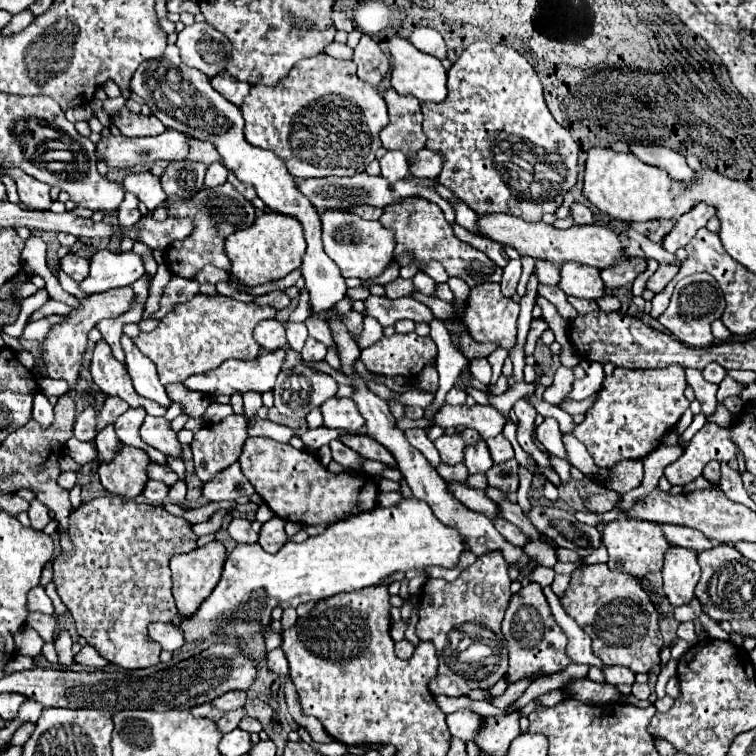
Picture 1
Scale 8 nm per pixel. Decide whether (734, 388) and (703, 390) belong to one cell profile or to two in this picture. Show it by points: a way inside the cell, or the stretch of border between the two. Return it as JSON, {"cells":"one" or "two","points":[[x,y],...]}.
{"cells":"two","points":[[718,385],[716,397],[719,403]]}

